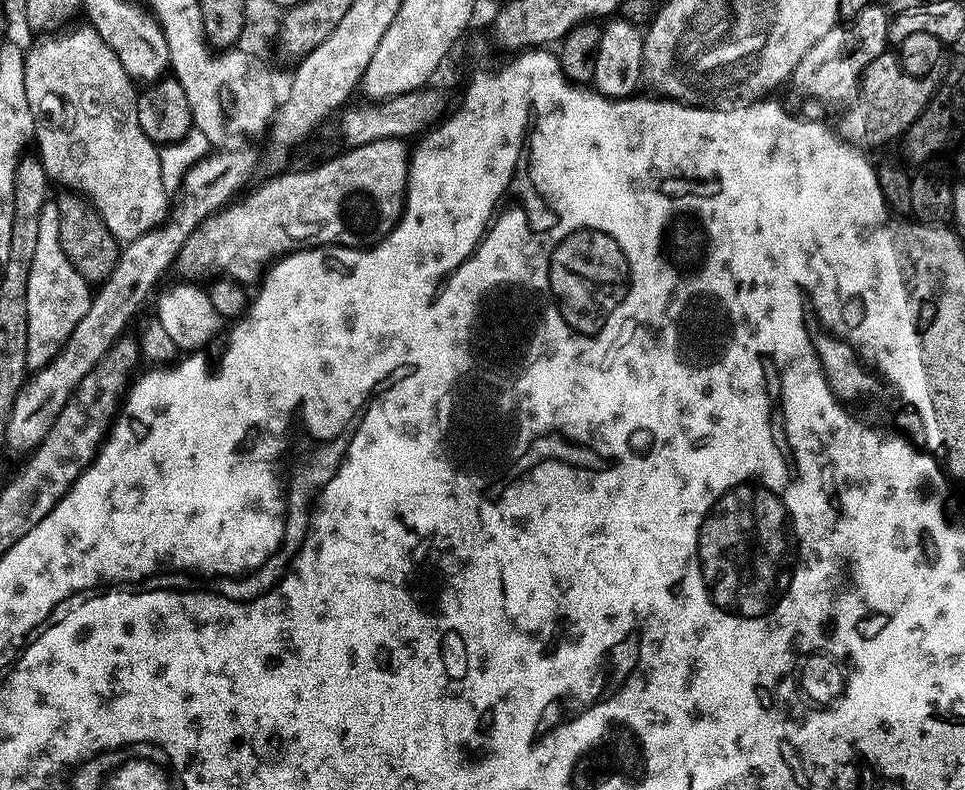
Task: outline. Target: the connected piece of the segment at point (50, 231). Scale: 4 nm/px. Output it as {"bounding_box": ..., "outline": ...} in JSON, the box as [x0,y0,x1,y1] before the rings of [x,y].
{"bounding_box":[26,202,93,369],"outline":[[[49,202],[45,204],[42,218],[38,221],[38,242],[26,286],[26,362],[29,369],[44,368],[57,356],[70,334],[74,334],[74,326],[82,322],[93,295],[88,281],[78,274],[78,270],[74,270],[70,258],[66,258],[62,250],[58,206]]]}

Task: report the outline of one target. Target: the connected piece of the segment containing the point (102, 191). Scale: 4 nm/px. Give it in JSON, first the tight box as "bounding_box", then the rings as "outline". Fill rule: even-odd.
{"bounding_box":[24,27,170,242],"outline":[[[83,27],[77,32],[49,35],[41,39],[44,40],[41,44],[27,49],[24,57],[26,97],[33,118],[40,116],[40,134],[34,140],[44,140],[44,151],[38,156],[48,156],[48,160],[56,160],[56,164],[68,164],[68,168],[60,168],[60,176],[68,172],[76,184],[84,184],[84,188],[88,188],[84,196],[92,192],[87,199],[102,222],[106,222],[110,234],[117,241],[127,242],[164,223],[170,211],[170,193],[162,186],[162,170],[156,172],[160,148],[146,138],[142,126],[138,126],[137,85],[126,74],[122,62],[118,62],[118,54],[102,42],[92,27]],[[92,124],[108,124],[108,128],[92,128]]]}

